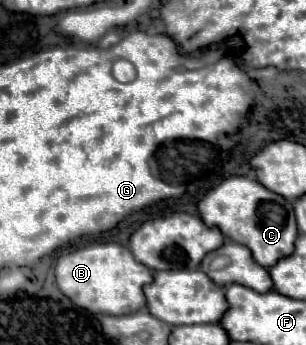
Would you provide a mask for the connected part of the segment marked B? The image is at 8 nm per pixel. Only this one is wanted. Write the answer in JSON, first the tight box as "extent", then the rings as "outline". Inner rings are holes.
{"extent":[56,243,152,315],"outline":[[[92,243],[62,255],[56,263],[56,285],[58,289],[80,309],[94,315],[128,315],[146,307],[142,287],[152,283],[152,271],[140,265],[128,247],[118,243]]]}

